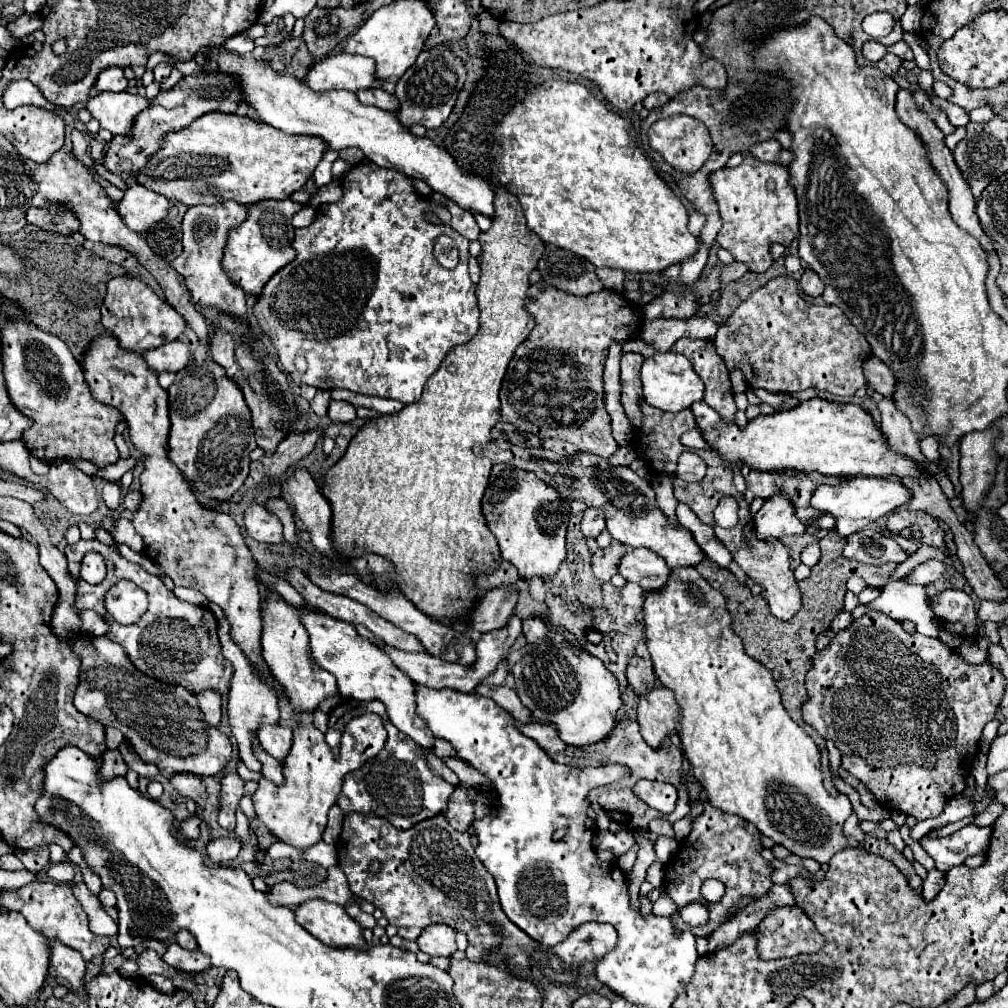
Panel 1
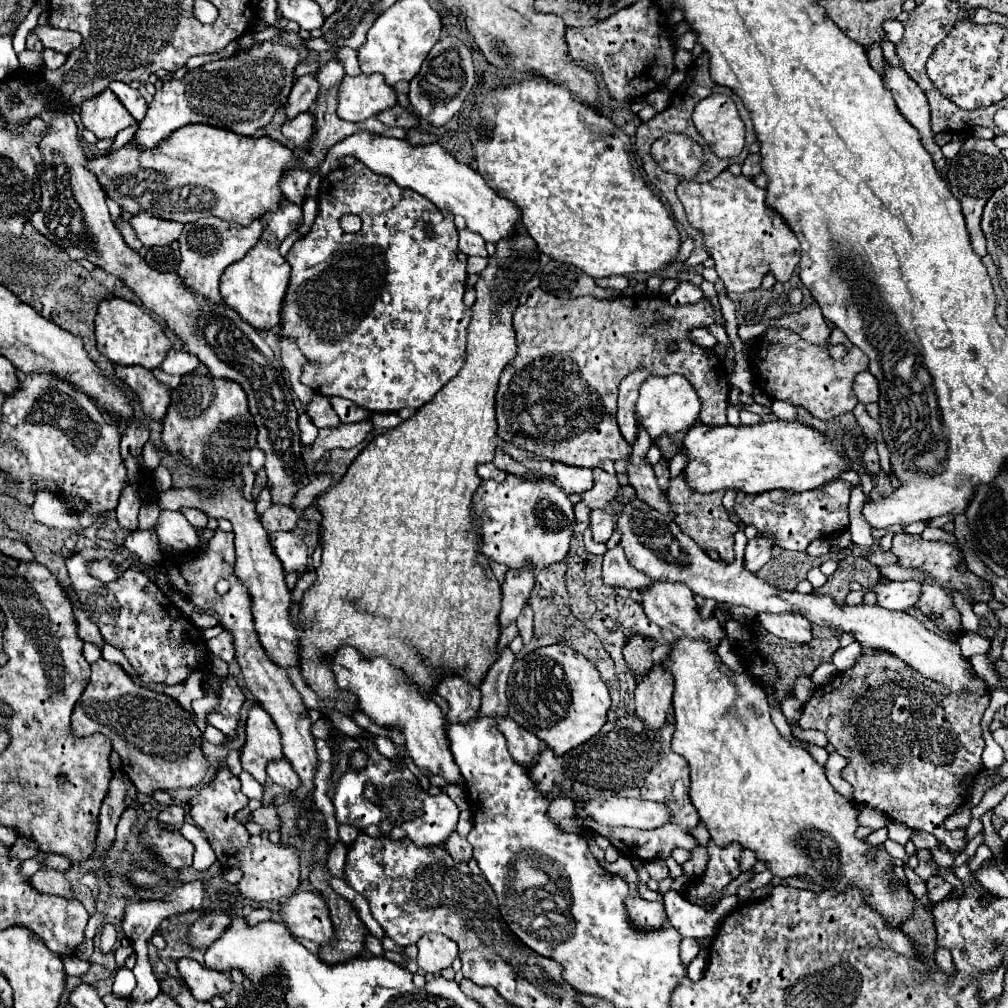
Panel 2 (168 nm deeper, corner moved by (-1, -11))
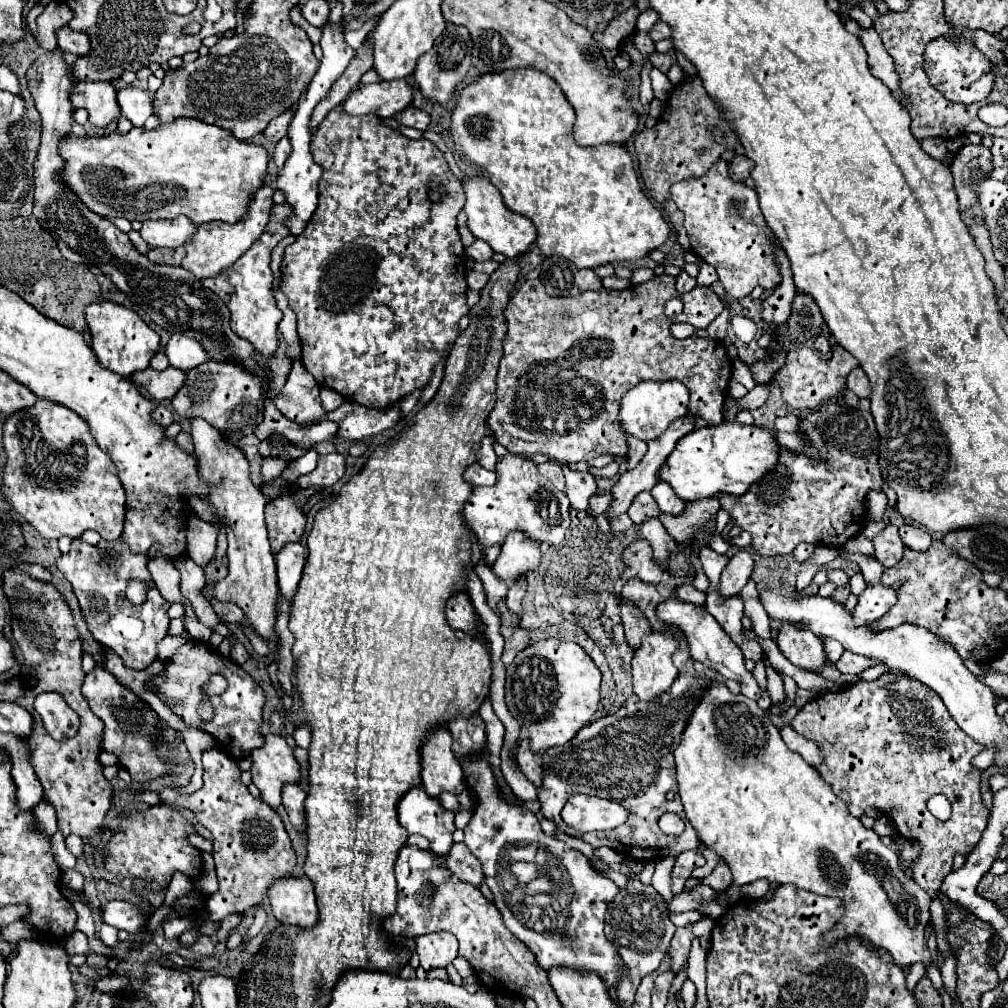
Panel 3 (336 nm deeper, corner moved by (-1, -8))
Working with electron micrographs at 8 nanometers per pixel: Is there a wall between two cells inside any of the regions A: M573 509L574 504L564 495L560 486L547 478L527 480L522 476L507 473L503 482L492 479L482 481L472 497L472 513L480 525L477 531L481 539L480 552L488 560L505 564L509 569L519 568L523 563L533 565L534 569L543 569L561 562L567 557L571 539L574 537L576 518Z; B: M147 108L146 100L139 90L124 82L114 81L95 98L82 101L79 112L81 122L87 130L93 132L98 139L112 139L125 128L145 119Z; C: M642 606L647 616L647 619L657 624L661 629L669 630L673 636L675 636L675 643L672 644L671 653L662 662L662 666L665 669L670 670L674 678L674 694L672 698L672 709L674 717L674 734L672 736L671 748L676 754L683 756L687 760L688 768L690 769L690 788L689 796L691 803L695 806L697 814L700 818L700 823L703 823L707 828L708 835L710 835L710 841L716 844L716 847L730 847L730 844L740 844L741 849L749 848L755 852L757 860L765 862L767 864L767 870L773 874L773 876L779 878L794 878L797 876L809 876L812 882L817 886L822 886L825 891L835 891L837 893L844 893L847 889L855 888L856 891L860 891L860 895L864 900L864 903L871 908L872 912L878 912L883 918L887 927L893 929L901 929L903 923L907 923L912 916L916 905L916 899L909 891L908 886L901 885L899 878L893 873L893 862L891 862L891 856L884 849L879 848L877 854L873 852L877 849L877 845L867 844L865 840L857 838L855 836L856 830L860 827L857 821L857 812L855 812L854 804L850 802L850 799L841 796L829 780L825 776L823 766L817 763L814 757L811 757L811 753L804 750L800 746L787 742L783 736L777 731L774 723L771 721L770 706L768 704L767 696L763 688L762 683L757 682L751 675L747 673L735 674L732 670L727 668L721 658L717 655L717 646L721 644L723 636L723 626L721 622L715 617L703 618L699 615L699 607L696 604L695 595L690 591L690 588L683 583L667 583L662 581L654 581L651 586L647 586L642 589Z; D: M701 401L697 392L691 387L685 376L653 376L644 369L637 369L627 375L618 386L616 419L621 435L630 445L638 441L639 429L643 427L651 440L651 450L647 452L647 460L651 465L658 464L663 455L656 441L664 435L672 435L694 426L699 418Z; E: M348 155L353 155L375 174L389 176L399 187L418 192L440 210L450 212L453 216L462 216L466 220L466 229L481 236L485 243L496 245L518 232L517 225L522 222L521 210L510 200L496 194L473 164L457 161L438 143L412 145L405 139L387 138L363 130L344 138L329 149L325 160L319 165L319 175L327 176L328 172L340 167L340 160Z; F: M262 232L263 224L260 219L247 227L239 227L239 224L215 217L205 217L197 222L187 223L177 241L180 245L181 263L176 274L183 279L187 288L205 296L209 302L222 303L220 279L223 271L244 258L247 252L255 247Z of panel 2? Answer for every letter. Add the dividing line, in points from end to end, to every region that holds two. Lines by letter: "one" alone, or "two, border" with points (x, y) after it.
A: one
B: two, border (108, 86), (121, 104), (136, 122)
C: two, border (676, 639), (681, 636), (700, 639), (715, 651)
D: two, border (649, 374), (641, 382), (637, 391), (635, 414), (639, 425)
E: one
F: one

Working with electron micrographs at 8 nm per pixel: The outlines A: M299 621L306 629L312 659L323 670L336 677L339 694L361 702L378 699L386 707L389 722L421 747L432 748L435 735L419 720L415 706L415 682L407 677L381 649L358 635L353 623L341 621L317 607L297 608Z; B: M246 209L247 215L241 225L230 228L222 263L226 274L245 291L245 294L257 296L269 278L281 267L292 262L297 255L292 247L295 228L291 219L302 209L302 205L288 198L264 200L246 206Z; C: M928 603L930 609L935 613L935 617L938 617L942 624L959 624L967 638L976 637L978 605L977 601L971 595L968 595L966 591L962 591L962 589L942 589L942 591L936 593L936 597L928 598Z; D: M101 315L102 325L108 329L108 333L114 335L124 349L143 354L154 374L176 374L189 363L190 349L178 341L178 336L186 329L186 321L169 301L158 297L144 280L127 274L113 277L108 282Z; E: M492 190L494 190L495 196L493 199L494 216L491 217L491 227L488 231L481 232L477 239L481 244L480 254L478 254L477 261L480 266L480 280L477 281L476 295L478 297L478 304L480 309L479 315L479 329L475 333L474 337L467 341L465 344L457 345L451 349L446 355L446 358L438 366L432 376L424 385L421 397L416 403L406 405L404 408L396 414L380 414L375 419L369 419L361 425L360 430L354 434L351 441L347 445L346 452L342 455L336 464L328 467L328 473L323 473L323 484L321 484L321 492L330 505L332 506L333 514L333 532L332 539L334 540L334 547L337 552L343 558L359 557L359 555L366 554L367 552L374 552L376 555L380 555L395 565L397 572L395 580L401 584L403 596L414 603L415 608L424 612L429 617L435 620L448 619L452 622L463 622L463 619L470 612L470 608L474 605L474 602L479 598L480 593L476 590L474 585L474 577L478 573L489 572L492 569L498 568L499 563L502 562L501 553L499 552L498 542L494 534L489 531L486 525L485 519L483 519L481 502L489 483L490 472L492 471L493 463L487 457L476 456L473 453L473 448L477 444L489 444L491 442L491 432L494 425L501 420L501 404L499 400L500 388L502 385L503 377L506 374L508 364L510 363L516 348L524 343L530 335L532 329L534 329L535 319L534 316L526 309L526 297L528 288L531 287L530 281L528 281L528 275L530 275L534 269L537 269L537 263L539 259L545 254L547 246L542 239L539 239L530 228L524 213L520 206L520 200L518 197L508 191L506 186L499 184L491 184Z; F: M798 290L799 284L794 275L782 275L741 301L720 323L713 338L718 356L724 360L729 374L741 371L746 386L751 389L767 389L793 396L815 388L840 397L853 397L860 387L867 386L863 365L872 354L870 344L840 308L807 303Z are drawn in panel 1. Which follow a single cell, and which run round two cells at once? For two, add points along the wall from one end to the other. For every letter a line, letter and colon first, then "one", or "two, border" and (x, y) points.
A: one
B: one
C: one
D: two, border (177, 340), (150, 348), (143, 354)
E: one
F: one

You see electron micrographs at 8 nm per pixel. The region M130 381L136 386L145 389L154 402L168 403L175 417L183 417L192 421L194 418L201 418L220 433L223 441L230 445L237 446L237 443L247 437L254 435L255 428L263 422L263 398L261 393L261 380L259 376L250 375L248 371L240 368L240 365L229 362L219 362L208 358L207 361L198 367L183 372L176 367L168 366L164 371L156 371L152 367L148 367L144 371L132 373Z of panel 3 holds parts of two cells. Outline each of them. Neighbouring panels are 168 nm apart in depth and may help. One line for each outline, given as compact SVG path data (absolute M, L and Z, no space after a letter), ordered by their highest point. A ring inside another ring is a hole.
M208 358L198 367L186 372L185 384L169 400L168 405L175 417L189 421L201 418L220 433L223 441L237 446L243 437L254 435L255 428L263 422L263 400L259 376L250 375L236 363Z
M168 366L164 371L156 371L148 367L144 371L132 373L130 381L145 389L154 402L169 403L185 384L186 372L176 367Z

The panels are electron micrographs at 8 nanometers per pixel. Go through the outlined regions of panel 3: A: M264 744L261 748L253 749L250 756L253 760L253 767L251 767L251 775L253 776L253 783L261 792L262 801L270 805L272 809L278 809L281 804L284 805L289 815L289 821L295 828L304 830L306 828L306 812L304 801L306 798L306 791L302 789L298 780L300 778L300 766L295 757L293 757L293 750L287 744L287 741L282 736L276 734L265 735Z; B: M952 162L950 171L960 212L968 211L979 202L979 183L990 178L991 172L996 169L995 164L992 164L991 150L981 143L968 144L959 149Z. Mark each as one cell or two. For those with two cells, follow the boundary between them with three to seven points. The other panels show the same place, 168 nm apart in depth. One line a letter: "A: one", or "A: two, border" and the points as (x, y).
A: two, border (297, 782), (286, 782), (281, 787), (282, 803)
B: one

